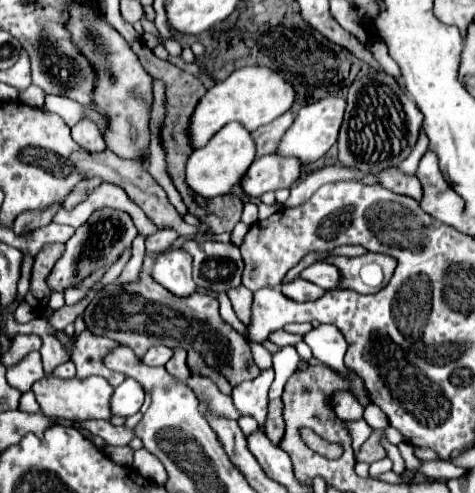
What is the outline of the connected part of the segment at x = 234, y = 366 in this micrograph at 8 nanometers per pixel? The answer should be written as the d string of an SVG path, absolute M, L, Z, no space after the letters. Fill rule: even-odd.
M142 274L138 284L112 284L106 290L98 292L84 312L84 322L86 328L92 330L92 334L132 346L138 356L144 356L148 348L158 344L184 350L192 348L200 352L204 362L210 368L216 368L232 386L238 386L240 382L252 380L260 374L246 340L232 326L222 322L216 298L208 294L192 294L188 298L178 298L170 294L164 286L154 282L148 274ZM222 334L228 338L228 342L222 340Z

